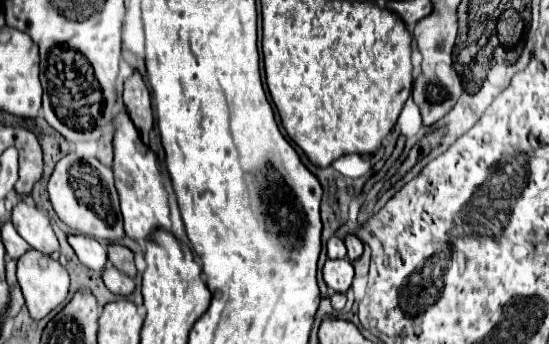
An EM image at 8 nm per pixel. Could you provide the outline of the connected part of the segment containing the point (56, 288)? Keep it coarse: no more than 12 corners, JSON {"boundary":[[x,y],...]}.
{"boundary":[[38,250],[18,258],[18,284],[40,320],[68,296],[66,268]]}

